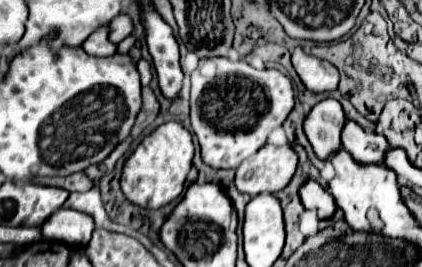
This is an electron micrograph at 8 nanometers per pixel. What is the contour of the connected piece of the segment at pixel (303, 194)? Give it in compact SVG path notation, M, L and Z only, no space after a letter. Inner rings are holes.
M314 180L304 182L304 186L300 188L300 200L306 208L312 208L318 212L320 218L330 218L336 210L334 198Z

